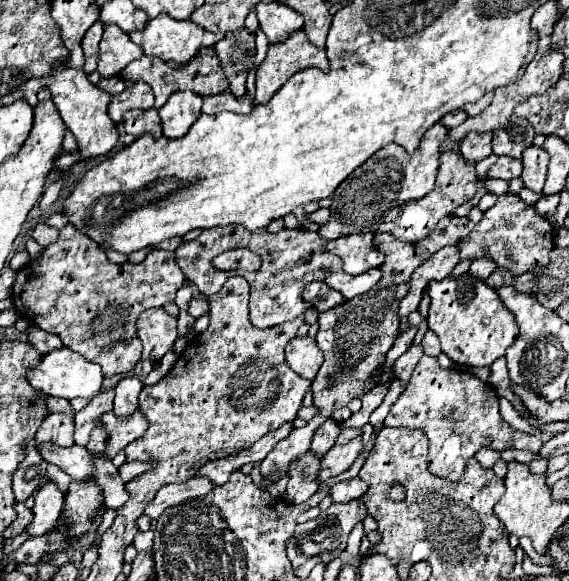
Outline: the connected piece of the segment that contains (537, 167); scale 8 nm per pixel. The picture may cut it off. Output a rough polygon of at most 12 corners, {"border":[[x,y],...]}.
{"border":[[528,147],[522,155],[522,181],[540,193],[550,155],[542,147]]}

